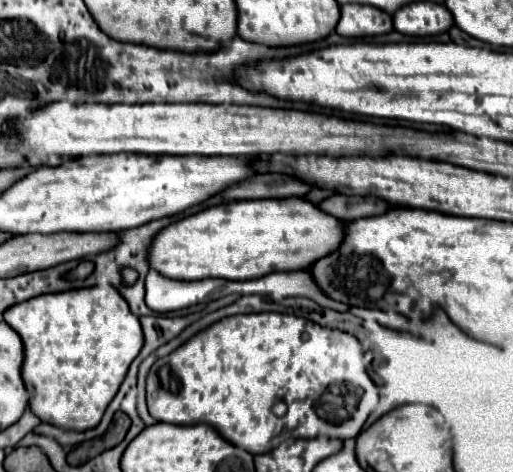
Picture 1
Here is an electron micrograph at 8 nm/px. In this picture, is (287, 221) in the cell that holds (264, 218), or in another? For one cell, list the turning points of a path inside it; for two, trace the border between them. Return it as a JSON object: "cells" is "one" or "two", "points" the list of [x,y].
{"cells":"one","points":[[276,221]]}

